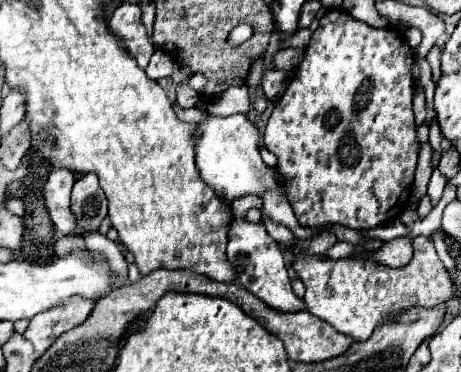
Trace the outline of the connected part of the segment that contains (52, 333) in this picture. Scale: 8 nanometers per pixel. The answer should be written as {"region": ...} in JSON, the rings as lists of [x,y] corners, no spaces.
{"region":[[[73,297],[71,301],[33,317],[23,337],[35,347],[37,355],[43,355],[61,333],[81,325],[89,317],[93,305],[95,299]]]}

